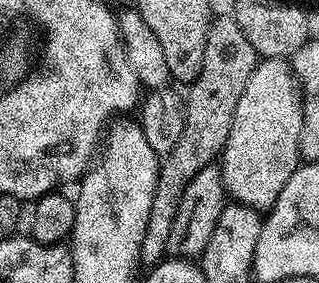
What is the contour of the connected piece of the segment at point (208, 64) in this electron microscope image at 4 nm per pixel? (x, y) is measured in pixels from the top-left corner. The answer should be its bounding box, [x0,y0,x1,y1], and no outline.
[142,17,260,265]

